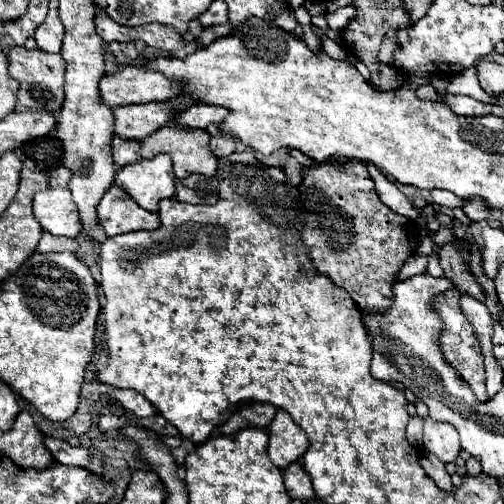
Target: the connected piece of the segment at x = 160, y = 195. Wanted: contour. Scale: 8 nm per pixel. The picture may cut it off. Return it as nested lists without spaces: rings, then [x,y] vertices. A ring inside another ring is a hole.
[[[160,154],[152,160],[128,164],[116,174],[116,186],[128,192],[144,210],[158,212],[158,202],[172,198],[176,192],[172,160],[168,154]]]

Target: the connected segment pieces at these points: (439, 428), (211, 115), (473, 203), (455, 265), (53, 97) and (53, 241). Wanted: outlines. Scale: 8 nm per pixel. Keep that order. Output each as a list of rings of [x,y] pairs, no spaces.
[[[428,418],[424,420],[424,448],[436,454],[444,464],[450,464],[458,458],[460,440],[450,424]]]
[[[196,104],[184,110],[182,114],[176,116],[176,124],[188,126],[188,128],[206,128],[212,122],[222,122],[226,118],[228,110],[212,104]]]
[[[466,200],[464,202],[464,212],[470,220],[478,222],[478,220],[486,220],[488,216],[488,206],[484,202],[478,202],[478,200]]]
[[[454,244],[442,246],[438,250],[438,260],[440,260],[440,266],[444,270],[444,276],[452,282],[454,288],[458,288],[462,294],[468,294],[468,296],[478,298],[478,300],[486,298],[480,284],[470,274],[470,268],[462,260],[462,256],[460,256],[460,252],[458,252],[458,248]]]
[[[14,46],[8,54],[8,72],[12,78],[20,82],[18,102],[30,110],[44,110],[50,114],[58,114],[64,102],[64,70],[66,62],[60,54],[48,54],[42,50],[28,50],[24,46]]]
[[[44,232],[40,238],[40,244],[38,244],[38,250],[40,252],[72,252],[72,254],[76,254],[78,252],[78,240]]]

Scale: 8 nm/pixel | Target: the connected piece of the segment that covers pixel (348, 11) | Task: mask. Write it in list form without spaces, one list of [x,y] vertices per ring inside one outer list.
[[[347,6],[340,8],[335,12],[327,13],[325,18],[328,26],[337,33],[340,33],[344,30],[348,22],[352,20],[354,17],[354,12],[354,7]]]

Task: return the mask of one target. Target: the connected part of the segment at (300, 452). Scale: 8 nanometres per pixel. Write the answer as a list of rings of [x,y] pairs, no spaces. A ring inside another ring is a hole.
[[[278,410],[276,418],[268,426],[268,436],[268,456],[280,470],[304,456],[310,446],[306,432],[284,410]]]

